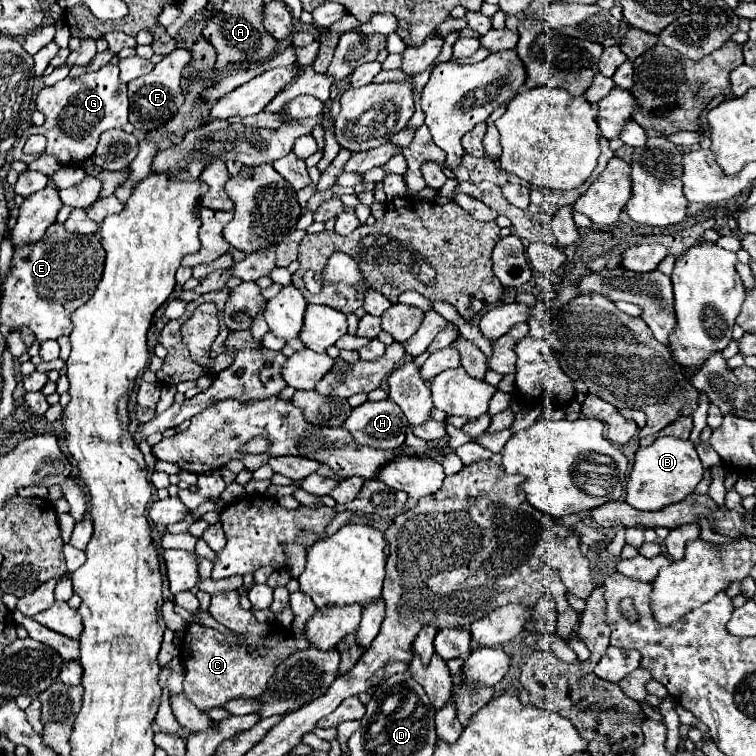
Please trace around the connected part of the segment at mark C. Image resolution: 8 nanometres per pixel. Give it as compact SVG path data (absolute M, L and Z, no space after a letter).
M238 591L212 595L212 603L208 607L210 615L222 623L232 633L220 633L216 629L202 627L198 623L190 623L184 629L182 639L182 663L186 669L184 675L184 695L198 707L222 707L230 699L252 699L252 695L260 695L266 689L268 679L272 677L274 669L290 657L294 651L308 649L310 643L306 641L305 633L295 637L284 627L276 623L260 623L252 611L244 611L238 601Z

